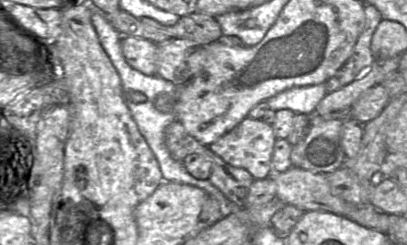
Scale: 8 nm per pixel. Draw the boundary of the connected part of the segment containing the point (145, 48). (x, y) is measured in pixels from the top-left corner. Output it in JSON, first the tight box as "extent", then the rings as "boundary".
{"extent":[121,36,157,76],"boundary":[[[123,36],[121,48],[126,62],[149,76],[157,75],[157,44],[148,39]]]}

